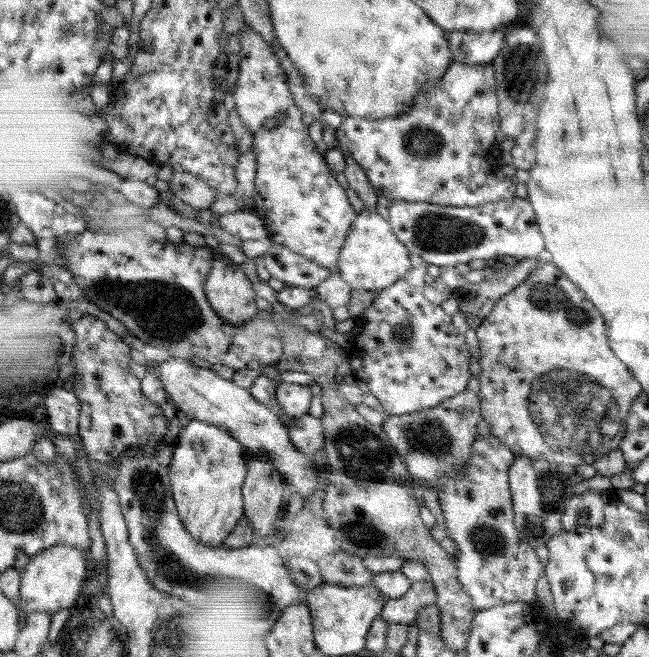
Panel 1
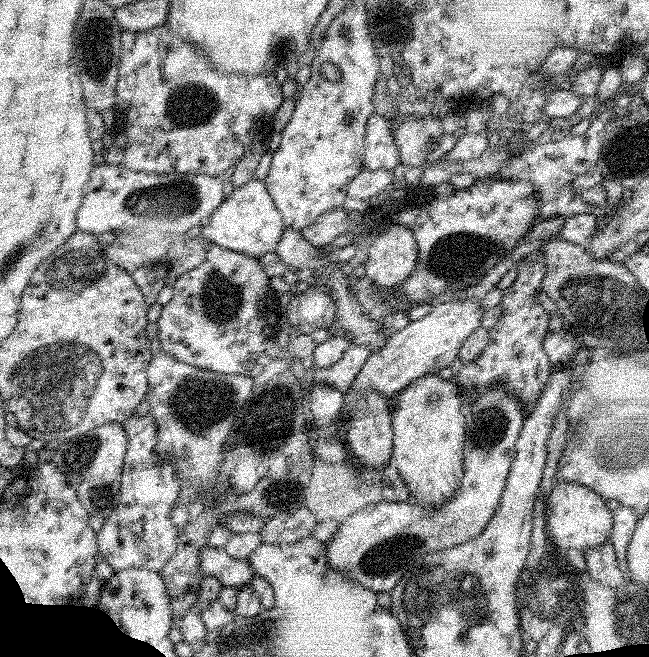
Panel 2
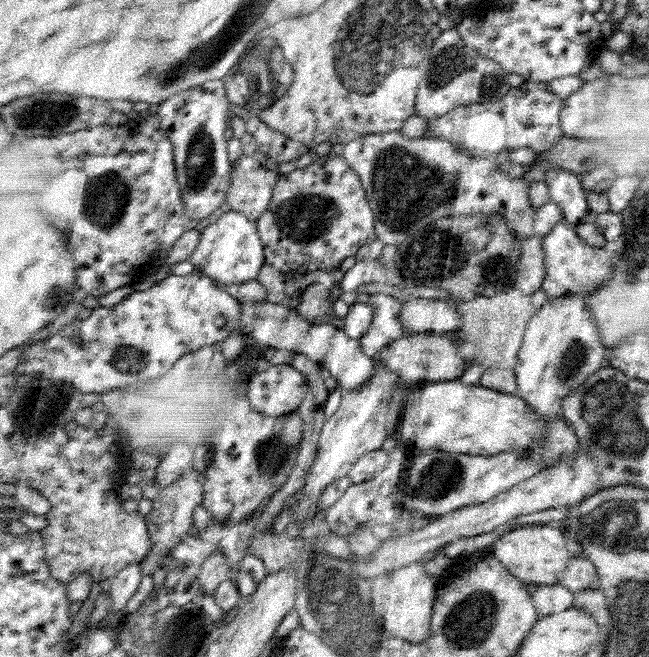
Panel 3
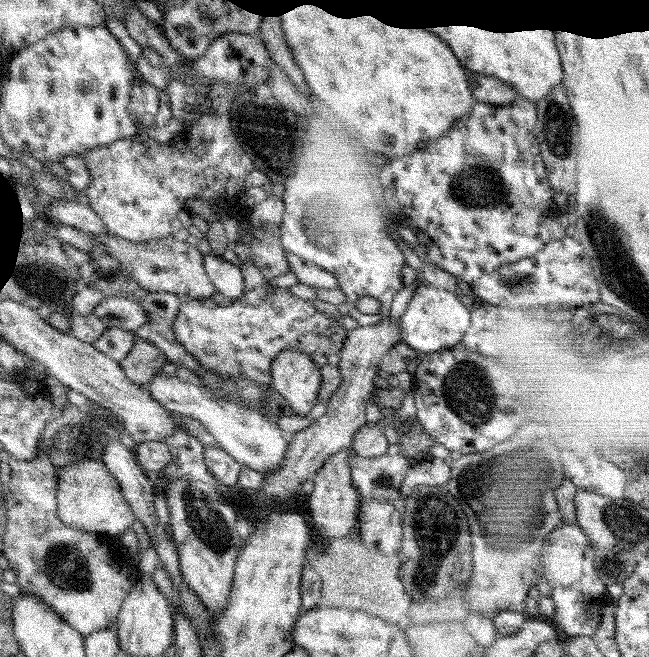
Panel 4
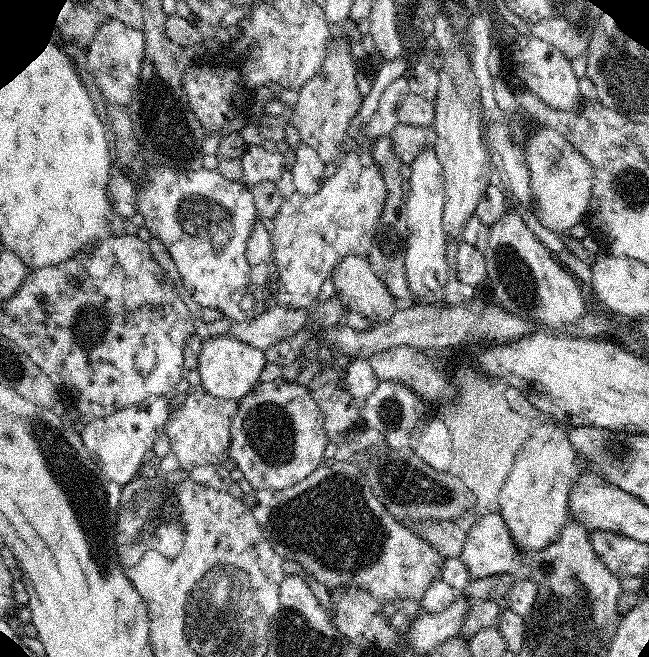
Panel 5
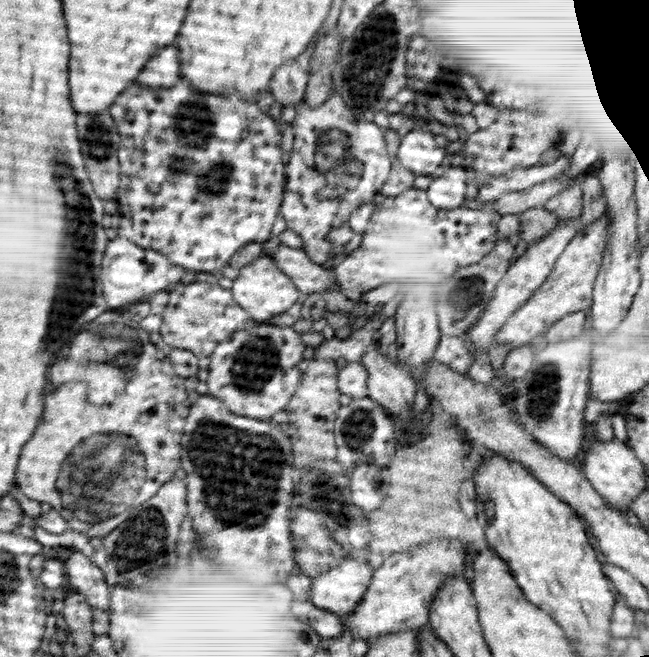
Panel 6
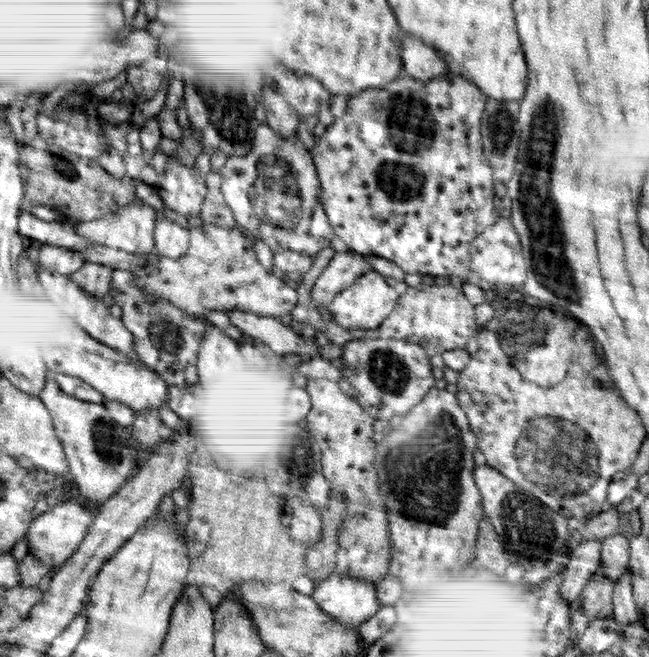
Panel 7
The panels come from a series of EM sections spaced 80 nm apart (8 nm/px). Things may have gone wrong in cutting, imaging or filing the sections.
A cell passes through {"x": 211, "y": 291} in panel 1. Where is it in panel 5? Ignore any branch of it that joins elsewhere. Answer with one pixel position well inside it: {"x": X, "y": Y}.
{"x": 359, "y": 289}

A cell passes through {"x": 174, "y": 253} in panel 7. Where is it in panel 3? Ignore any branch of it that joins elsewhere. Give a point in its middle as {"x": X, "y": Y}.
{"x": 179, "y": 456}

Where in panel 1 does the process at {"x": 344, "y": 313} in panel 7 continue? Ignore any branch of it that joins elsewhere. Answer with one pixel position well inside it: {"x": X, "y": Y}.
{"x": 370, "y": 259}

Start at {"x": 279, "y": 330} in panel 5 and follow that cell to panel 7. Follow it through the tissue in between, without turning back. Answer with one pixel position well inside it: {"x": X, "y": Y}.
{"x": 345, "y": 267}

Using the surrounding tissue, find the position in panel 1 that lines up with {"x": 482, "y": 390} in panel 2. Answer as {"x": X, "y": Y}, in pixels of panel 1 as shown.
{"x": 148, "y": 441}

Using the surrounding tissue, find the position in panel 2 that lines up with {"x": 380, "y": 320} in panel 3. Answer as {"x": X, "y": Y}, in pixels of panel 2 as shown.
{"x": 329, "y": 371}

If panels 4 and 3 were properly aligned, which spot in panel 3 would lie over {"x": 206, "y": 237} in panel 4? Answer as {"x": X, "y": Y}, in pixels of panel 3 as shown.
{"x": 143, "y": 474}

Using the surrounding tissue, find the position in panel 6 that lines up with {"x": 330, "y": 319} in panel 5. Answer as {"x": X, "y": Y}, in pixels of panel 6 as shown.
{"x": 372, "y": 314}

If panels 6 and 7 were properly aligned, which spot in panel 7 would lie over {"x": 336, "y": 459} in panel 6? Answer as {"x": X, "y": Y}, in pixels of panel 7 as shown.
{"x": 323, "y": 478}

